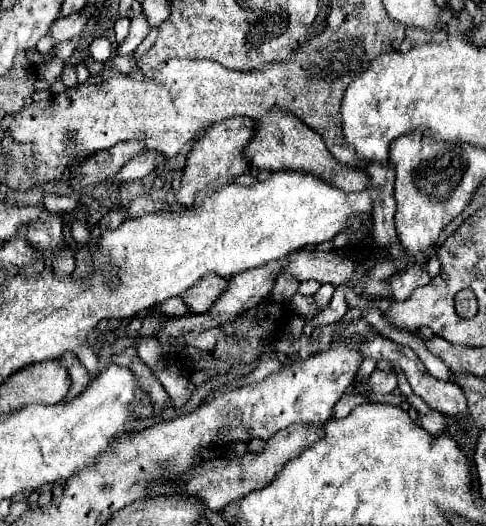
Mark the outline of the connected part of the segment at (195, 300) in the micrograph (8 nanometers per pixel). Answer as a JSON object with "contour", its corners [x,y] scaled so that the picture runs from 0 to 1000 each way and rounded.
{"contour":[[[430,521],[430,525],[414,529],[405,540],[397,540],[389,551],[381,551],[372,559],[372,567],[389,582],[393,593],[414,597],[438,582],[438,574],[455,563],[455,555],[463,548],[467,548],[467,529],[447,525],[447,521]]]}

